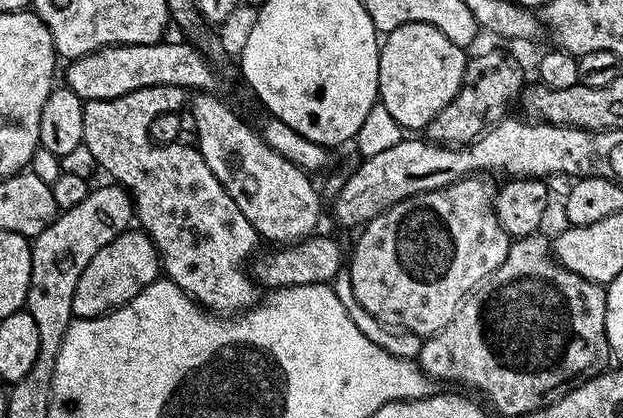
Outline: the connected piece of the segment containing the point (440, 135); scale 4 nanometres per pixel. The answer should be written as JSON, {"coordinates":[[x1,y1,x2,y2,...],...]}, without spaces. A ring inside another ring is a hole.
{"coordinates":[[488,50,485,54,471,55,464,69,464,79,450,104,430,120,426,134,431,141,446,146,469,146,485,130,505,117,511,102,519,99,524,87,524,70,508,54,500,50]]}

